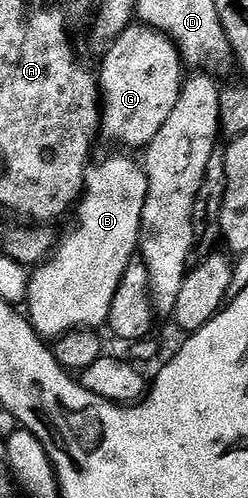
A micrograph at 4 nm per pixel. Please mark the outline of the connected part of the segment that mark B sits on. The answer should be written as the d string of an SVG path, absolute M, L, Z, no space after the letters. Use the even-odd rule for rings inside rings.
M111 156L92 167L85 181L85 195L78 201L80 228L58 241L51 255L31 272L25 315L40 337L54 342L67 332L99 330L109 318L117 286L139 246L141 214L147 197L147 174L142 163L127 156Z

